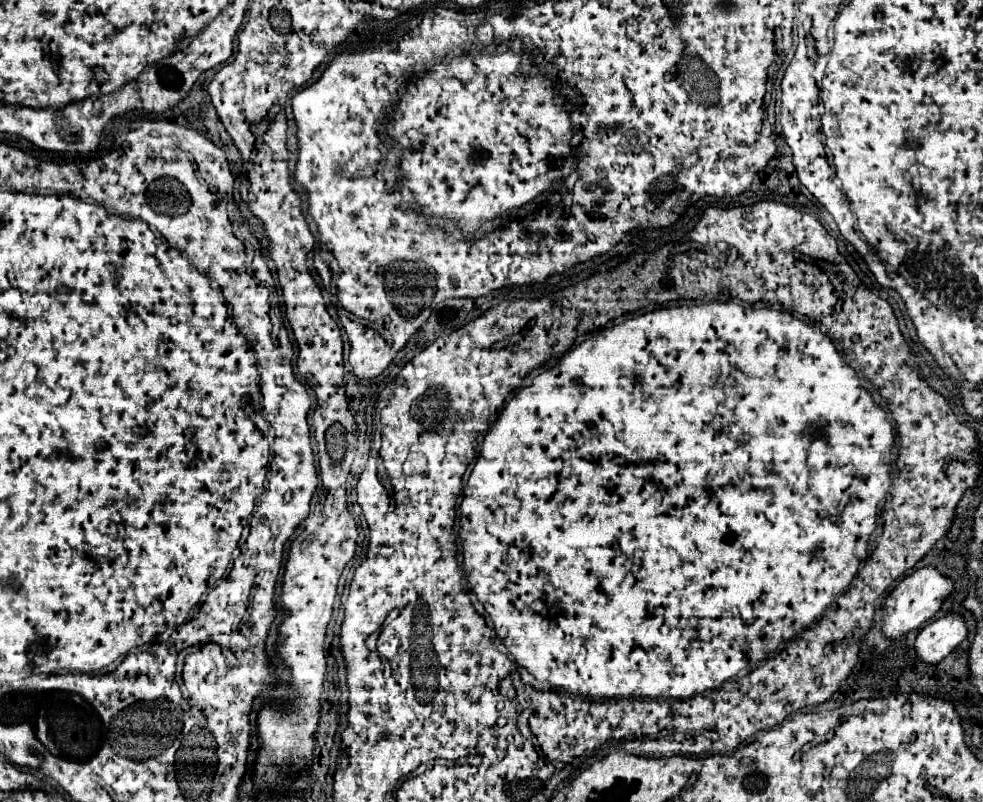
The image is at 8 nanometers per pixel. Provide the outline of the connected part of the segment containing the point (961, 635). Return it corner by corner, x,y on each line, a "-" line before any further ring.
947,614
939,620
933,620
919,632
915,640
915,654
925,664
937,664
947,654
951,654
965,638
965,620
959,614

